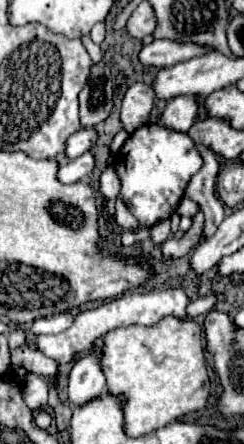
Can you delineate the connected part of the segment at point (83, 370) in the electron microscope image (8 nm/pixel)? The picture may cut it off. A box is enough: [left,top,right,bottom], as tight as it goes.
[69,350,105,406]

